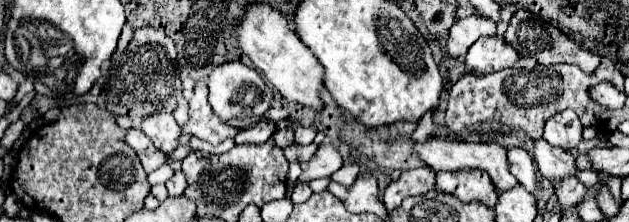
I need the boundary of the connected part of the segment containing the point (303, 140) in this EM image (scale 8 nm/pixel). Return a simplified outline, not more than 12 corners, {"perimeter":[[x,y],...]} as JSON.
{"perimeter":[[300,126],[294,132],[294,142],[306,146],[314,140],[312,128]]}

